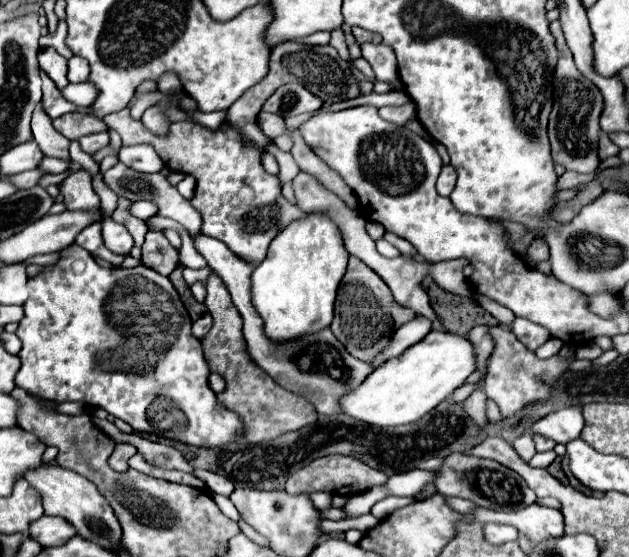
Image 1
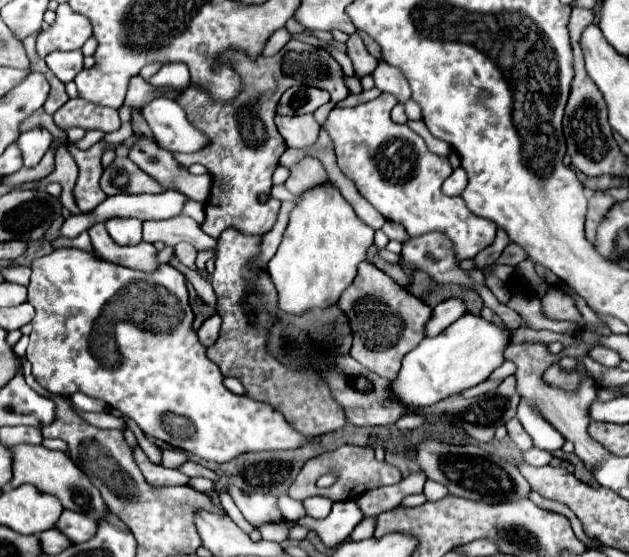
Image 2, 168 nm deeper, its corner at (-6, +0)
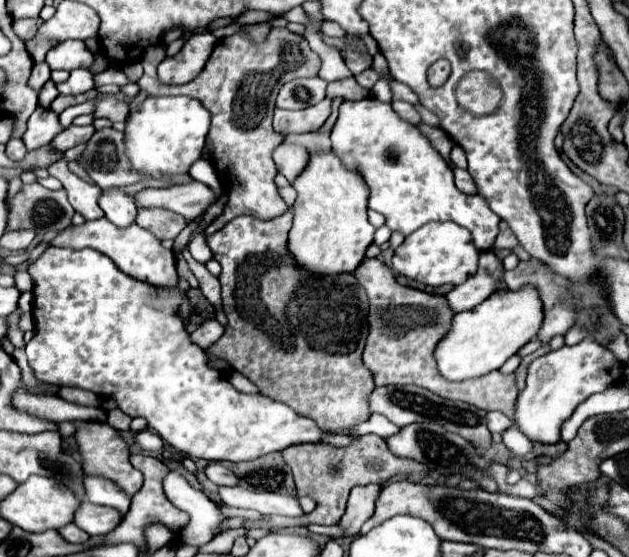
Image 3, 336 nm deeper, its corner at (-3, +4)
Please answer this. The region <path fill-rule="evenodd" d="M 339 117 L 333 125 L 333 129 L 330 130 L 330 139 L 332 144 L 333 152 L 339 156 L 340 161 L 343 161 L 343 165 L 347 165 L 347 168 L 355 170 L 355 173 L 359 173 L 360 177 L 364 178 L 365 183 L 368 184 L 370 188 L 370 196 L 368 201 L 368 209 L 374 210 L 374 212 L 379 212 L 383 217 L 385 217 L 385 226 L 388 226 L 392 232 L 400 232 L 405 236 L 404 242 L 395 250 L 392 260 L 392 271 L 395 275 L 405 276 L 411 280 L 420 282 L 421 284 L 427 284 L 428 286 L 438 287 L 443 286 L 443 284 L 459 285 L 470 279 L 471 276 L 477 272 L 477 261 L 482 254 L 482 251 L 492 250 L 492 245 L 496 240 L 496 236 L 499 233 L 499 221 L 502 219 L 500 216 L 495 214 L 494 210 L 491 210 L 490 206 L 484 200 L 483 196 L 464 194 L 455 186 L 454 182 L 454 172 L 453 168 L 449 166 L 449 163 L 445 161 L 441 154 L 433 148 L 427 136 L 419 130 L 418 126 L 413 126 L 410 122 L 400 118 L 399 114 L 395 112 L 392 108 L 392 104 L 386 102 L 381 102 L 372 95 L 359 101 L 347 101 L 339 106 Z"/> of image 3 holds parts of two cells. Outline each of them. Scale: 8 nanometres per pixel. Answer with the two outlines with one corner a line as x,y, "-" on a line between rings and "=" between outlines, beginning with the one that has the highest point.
372,95
359,101
344,100
338,114
329,132
332,150
343,165
364,178
370,188
368,209
385,217
385,226
406,237
423,224
455,222
471,232
477,250
492,250
502,218
491,210
479,193
464,194
456,188
453,168
418,126
400,118
392,104
381,102
=
430,222
404,238
404,242
394,249
392,271
395,275
438,287
443,284
459,285
477,272
477,261
482,251
477,250
471,232
455,222

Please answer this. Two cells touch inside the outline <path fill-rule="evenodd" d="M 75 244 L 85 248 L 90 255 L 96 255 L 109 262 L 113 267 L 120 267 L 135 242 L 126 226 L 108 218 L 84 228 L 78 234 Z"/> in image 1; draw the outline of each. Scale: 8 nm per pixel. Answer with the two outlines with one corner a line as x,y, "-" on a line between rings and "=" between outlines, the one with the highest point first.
108,218
101,222
101,235
105,246
116,254
129,254
135,245
134,237
130,235
126,226
=
95,223
87,226
78,234
75,244
79,244
81,248
85,248
90,255
96,255
109,262
113,267
120,267
126,256
129,254
116,254
111,252
104,244
104,239
101,235
101,223

